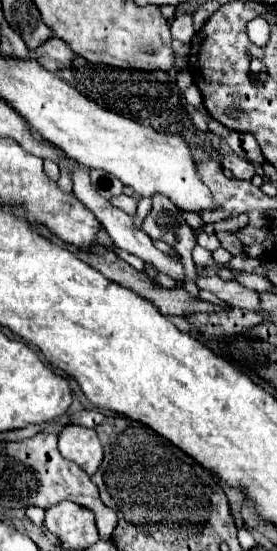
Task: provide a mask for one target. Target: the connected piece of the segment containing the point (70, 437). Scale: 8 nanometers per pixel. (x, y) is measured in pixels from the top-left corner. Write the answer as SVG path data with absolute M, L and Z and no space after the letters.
M77 424L65 426L59 432L59 452L63 458L81 466L89 476L95 474L99 462L103 460L103 448L99 446L95 430Z

